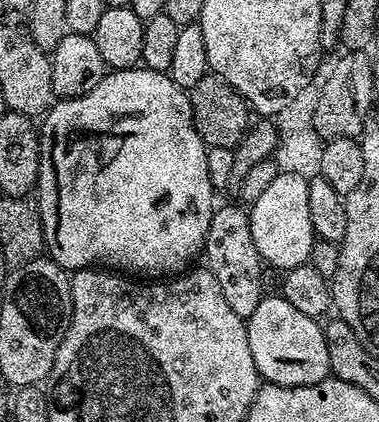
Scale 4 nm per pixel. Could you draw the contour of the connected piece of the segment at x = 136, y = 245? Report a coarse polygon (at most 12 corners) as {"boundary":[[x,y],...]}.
{"boundary":[[111,70],[39,130],[68,272],[186,271],[217,209],[188,91]]}

